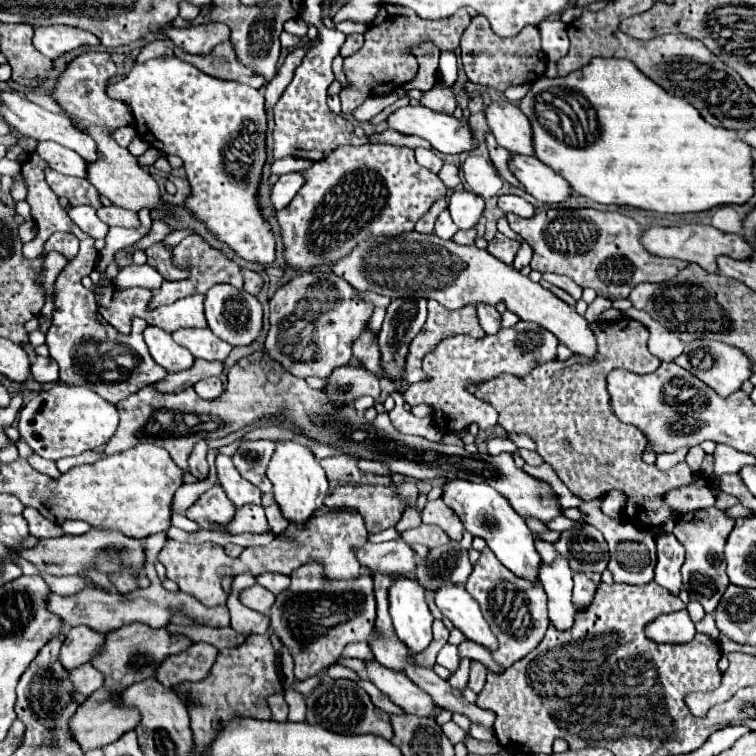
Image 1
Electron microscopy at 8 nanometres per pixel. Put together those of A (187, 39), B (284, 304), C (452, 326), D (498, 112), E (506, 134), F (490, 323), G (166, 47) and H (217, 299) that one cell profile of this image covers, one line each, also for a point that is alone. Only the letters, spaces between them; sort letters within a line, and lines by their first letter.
A
B
C
D E
F
G
H

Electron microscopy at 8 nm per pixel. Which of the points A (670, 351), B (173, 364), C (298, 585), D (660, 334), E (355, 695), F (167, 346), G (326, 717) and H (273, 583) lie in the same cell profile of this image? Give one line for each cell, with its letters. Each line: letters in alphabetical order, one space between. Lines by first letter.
A D
B F
C
E G
H

